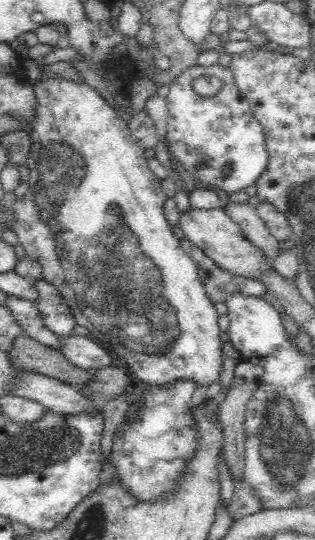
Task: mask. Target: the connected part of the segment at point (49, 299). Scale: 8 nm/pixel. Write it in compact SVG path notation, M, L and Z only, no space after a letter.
M41 278L31 281L38 293L35 303L43 326L59 339L74 334L77 320L56 288Z

